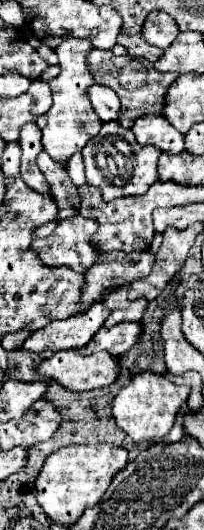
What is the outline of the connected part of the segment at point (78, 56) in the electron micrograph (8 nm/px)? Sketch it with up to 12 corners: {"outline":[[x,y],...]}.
{"outline":[[88,39],[58,45],[62,71],[40,115],[44,151],[66,165],[102,127],[90,105]]}

